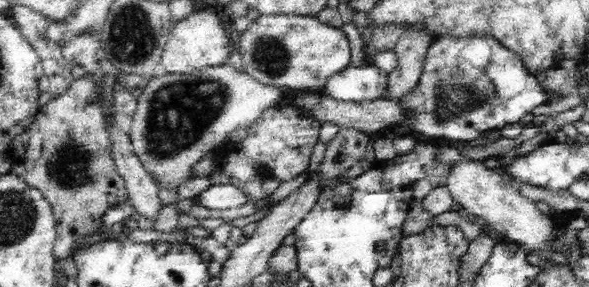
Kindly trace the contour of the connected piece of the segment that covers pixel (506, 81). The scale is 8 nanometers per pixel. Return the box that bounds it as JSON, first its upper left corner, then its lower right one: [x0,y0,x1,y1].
[398,34,559,142]

